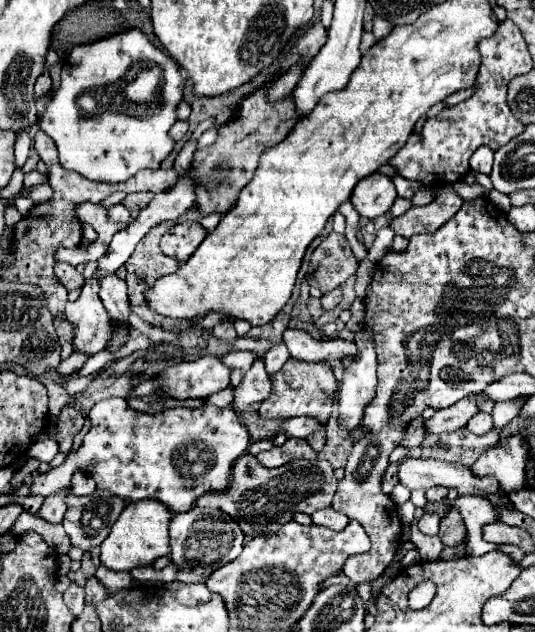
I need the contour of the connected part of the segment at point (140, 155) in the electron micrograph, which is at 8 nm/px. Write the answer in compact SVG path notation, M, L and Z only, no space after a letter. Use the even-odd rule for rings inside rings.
M130 28L106 38L100 38L90 44L74 46L68 54L68 60L62 68L62 84L60 90L54 94L52 102L48 104L46 112L40 118L40 128L56 142L60 162L66 170L74 170L88 180L100 180L100 182L126 182L132 178L138 170L160 168L160 162L172 152L174 140L168 136L168 130L176 122L176 106L182 100L182 86L184 76L180 74L178 66L172 62L170 56L166 56L160 48L156 48L148 36L138 30ZM160 66L162 68L162 82L160 82L160 104L158 110L150 110L150 116L136 116L126 114L124 104L126 96L124 90L132 78L144 68Z

